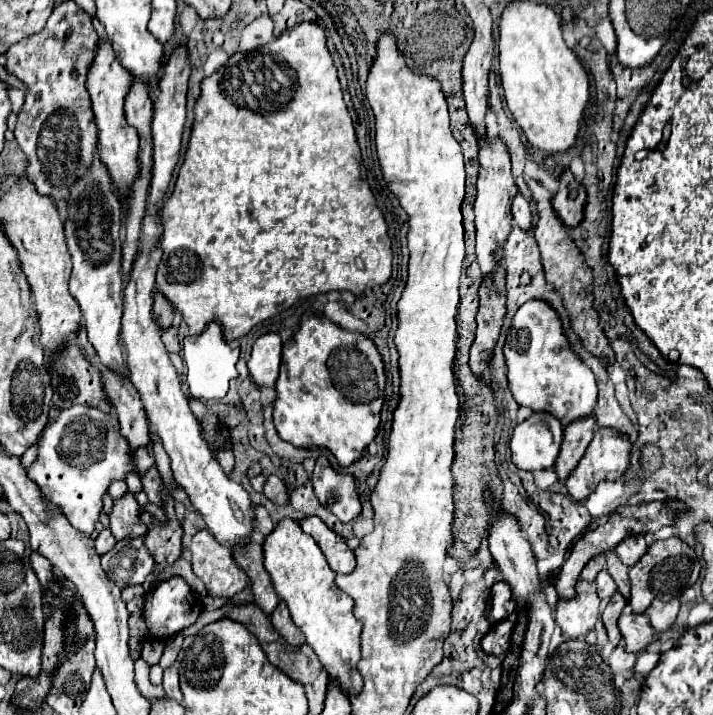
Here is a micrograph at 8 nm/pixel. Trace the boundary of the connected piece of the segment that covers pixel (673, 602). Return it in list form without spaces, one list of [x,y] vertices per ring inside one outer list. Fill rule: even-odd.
[[[656,599],[656,601],[646,609],[646,615],[650,617],[654,631],[666,631],[666,629],[676,621],[678,609],[680,609],[678,599],[670,599],[668,603],[662,603],[662,601]]]

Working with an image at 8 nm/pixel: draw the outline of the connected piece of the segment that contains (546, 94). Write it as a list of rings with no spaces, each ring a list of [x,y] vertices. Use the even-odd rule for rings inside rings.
[[[520,1],[506,7],[500,21],[500,77],[508,109],[534,149],[554,155],[574,147],[584,111],[590,101],[590,81],[580,59],[566,47],[560,29],[560,17],[550,7]]]

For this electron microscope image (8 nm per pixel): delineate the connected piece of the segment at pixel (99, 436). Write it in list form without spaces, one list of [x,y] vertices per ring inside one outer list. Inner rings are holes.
[[[74,405],[64,409],[60,417],[42,431],[42,441],[38,447],[38,459],[28,467],[28,477],[42,489],[42,495],[52,501],[52,505],[60,507],[68,521],[82,533],[90,535],[94,531],[94,523],[98,521],[102,509],[102,495],[106,493],[112,479],[124,479],[128,471],[134,469],[134,455],[128,449],[128,443],[120,435],[116,415],[102,413],[94,407]]]

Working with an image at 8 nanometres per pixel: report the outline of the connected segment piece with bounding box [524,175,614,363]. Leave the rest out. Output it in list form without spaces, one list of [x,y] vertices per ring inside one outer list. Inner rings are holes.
[[[524,175],[524,181],[530,187],[532,199],[536,201],[536,207],[538,207],[538,217],[540,219],[538,219],[538,225],[534,227],[534,235],[536,235],[536,243],[540,247],[540,253],[542,253],[542,265],[544,265],[544,271],[546,271],[546,279],[562,295],[564,307],[566,307],[566,311],[570,315],[570,321],[572,321],[572,327],[582,337],[586,349],[592,351],[594,355],[602,357],[604,363],[608,363],[608,357],[612,359],[614,351],[612,351],[612,347],[608,343],[608,337],[606,337],[602,325],[600,325],[600,315],[594,309],[594,277],[592,277],[592,269],[586,265],[582,251],[570,239],[568,229],[560,223],[558,215],[554,213],[552,195],[538,181],[530,179],[528,175]]]

